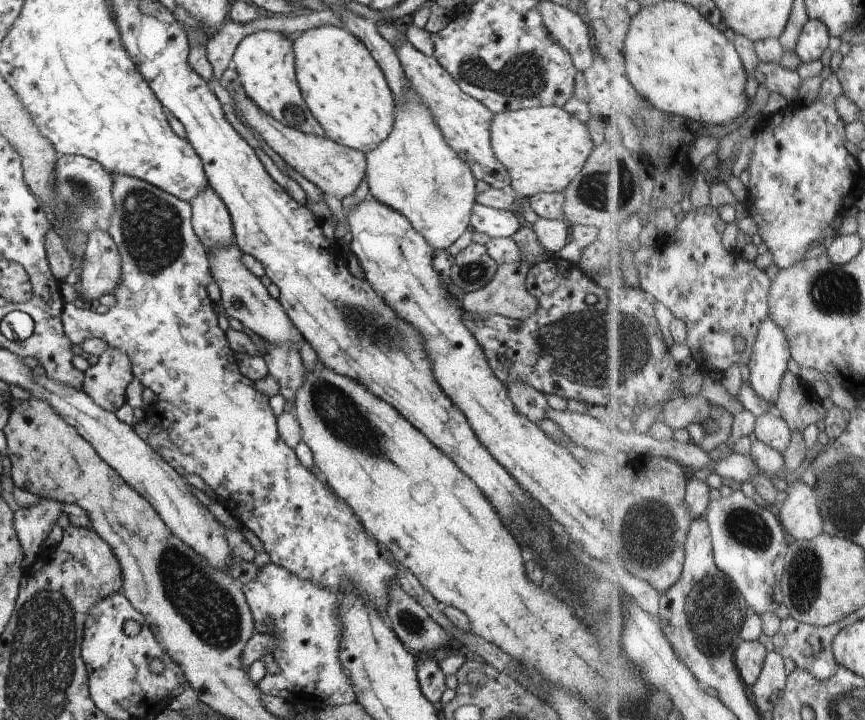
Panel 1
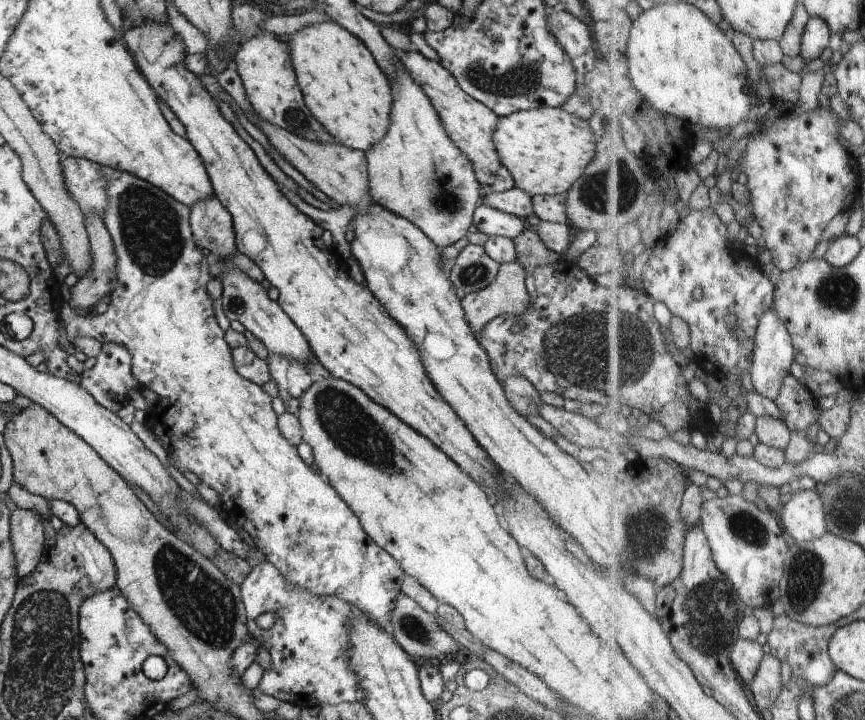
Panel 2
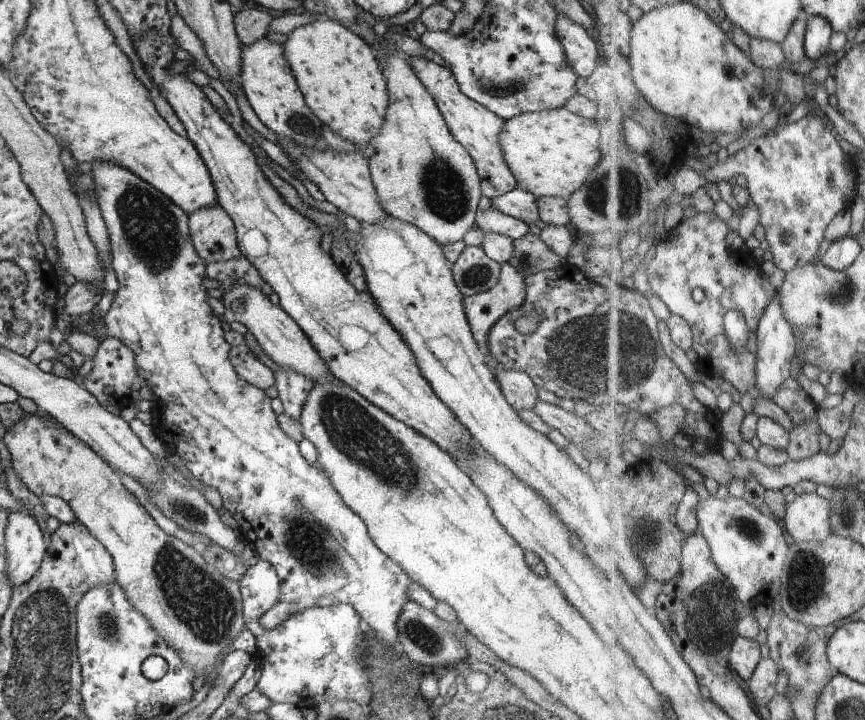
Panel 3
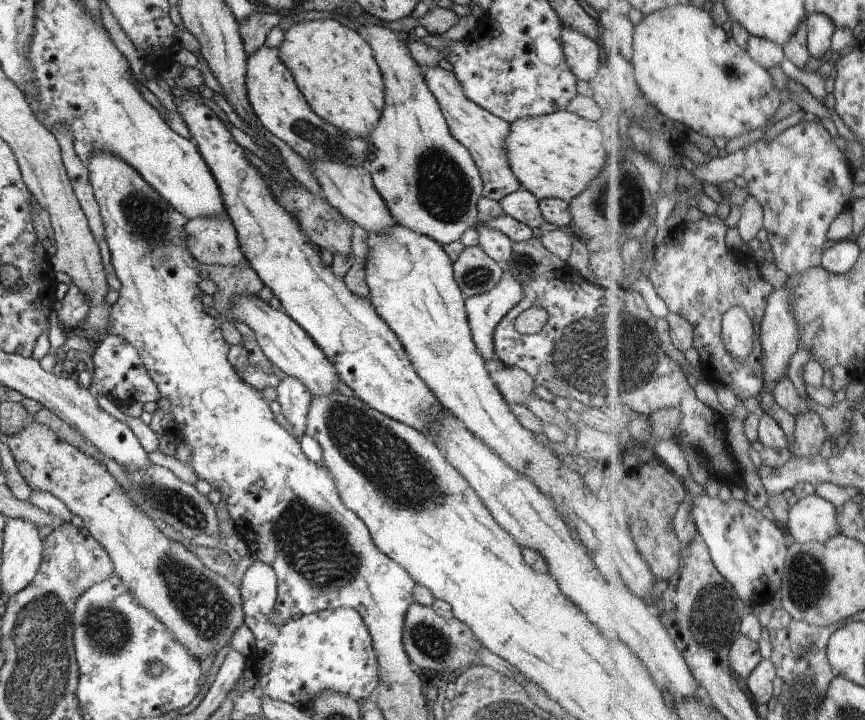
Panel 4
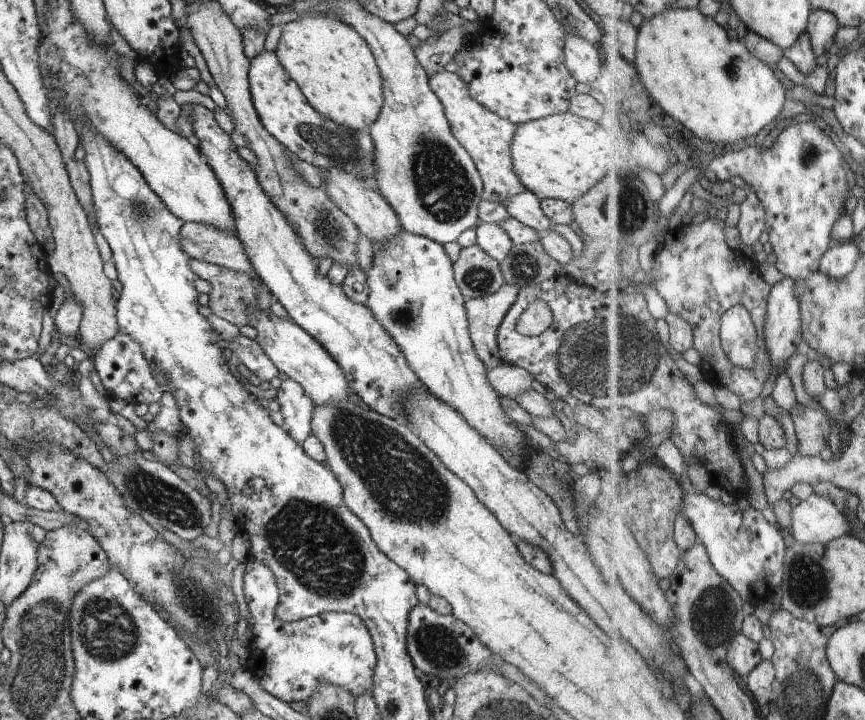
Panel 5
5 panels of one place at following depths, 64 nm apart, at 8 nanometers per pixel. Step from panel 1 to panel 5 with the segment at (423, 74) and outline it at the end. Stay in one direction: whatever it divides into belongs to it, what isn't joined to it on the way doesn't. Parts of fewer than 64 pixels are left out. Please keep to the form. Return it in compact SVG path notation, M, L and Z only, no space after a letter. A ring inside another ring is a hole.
M442 70L429 79L429 86L445 109L452 135L470 154L480 174L483 183L481 200L506 205L514 196L526 192L527 189L514 173L511 156L511 145L517 126L474 100L470 95L468 84L456 73Z

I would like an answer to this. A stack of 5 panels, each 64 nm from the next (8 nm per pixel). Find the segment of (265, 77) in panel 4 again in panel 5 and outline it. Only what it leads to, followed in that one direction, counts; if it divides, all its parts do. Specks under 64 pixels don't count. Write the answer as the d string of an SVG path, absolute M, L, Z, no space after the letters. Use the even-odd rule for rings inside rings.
M262 52L250 61L249 82L252 101L264 129L298 159L319 169L339 169L359 177L374 188L375 145L368 131L358 131L335 124L322 117L303 96L300 88L278 63L275 52Z

